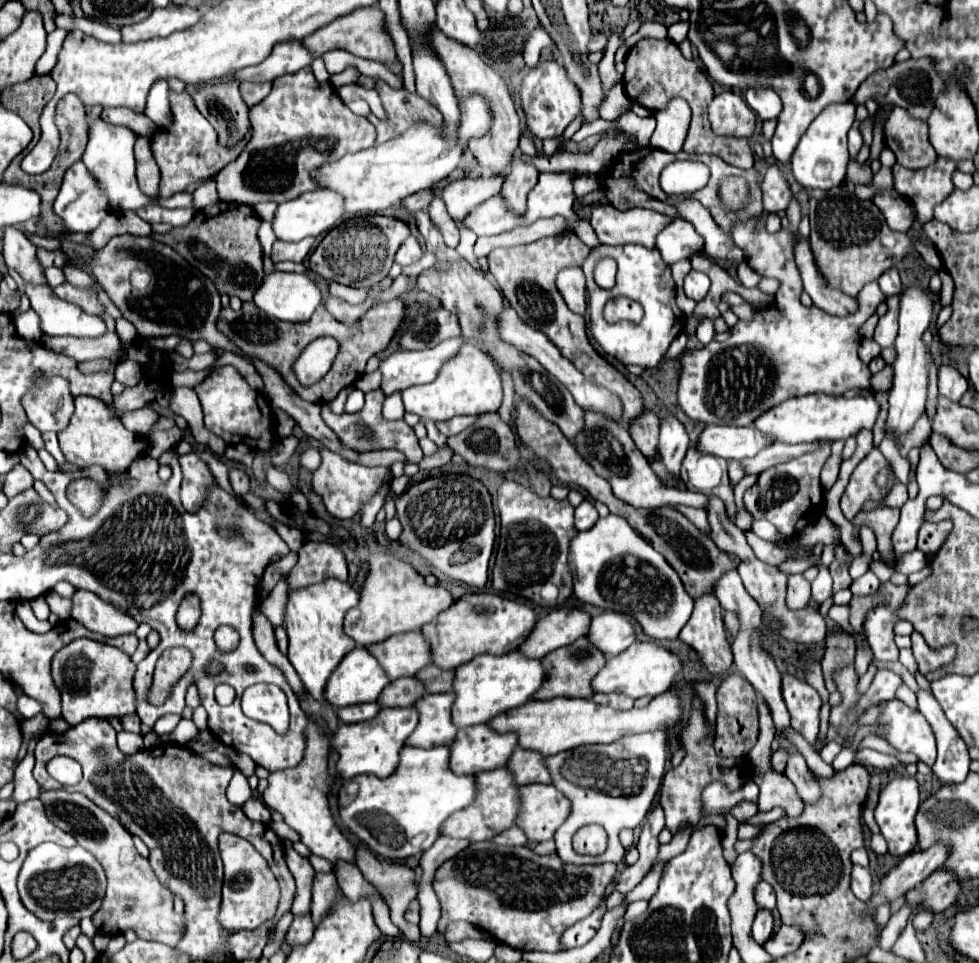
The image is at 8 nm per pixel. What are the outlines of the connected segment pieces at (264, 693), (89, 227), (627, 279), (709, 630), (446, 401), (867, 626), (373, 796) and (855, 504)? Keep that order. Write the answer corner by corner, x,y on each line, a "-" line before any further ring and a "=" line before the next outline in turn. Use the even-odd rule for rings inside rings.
252,685
244,691
244,715
264,721
274,727
278,735
288,733
290,715
286,695
276,685
=
82,161
74,163
74,167
70,167
70,171
66,171
60,193
52,205
52,211
62,219
64,227
72,233
90,233
94,231
100,221
106,217
106,213
112,211
108,197
102,193
98,179
86,169
86,165
=
598,245
582,265
586,275
586,291
588,291
588,315
590,315
590,331
596,343
604,349
606,355
616,357
622,363
640,365
644,369
656,367
664,357
668,345
678,337
684,327
682,319
676,315
676,285
670,273
670,265
662,259
658,249
648,249
644,245
-
614,257
618,263
616,285
612,289
600,289
592,279
592,269
598,259
-
616,297
628,297
644,307
644,317
640,323
606,323
604,319
604,305
=
712,593
694,601
694,613
680,631
680,639
694,647
712,675
722,675
732,665
732,651
726,641
722,607
=
466,341
462,345
462,351
458,353
458,359
450,359
450,363
442,367
438,379
428,385
408,387
406,391
402,391
402,399
406,411
434,421
446,421
456,415
494,413
502,403
500,371
496,367
496,361
486,355
486,351
476,345
476,341
=
874,607
864,619
864,635
872,647
876,661
896,661
898,647
894,643
894,625
900,621
898,609
=
402,747
402,765
394,775
380,779
376,775
356,775
346,779
338,791
342,825
356,835
372,853
384,859
408,859
426,851
440,837
442,823
476,799
476,777
456,775
450,769
450,747
432,749
=
872,449
854,469
840,499
840,507
846,519
852,519
860,511
862,503
886,497
886,491
878,491
878,485
874,483
874,475
882,467
886,467
886,457
878,449

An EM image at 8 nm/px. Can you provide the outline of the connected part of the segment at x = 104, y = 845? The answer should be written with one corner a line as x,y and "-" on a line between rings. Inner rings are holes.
42,789
40,801
44,803
46,813
50,815
50,821
62,831
74,833
78,845
94,853
106,871
106,877
108,877
106,897
102,901
102,907
92,917
96,929
100,931
110,929
120,933
132,927
140,939
158,941
158,943
176,947
182,941
182,935
186,933
186,917
174,913
170,889
166,889
158,881
148,859
138,855
132,843
132,835
122,827
122,823
114,819
108,811
90,803
90,799
84,797
82,793

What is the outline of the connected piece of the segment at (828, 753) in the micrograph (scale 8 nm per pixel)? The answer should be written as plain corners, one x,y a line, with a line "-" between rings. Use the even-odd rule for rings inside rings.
830,741
830,743
826,743
826,747
820,751
820,757
822,757
826,763
832,763
834,757
836,757
840,751
842,751
842,745
840,745
838,741

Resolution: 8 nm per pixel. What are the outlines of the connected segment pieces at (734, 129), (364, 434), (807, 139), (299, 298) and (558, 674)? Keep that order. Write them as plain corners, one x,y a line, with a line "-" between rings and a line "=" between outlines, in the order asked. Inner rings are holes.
724,91
712,99
708,105
708,117
716,135
750,139
756,131
756,113
732,91
=
374,389
366,393
366,405
358,413
342,413
336,415
330,411
328,405
322,405
322,419
324,423
338,435
342,441
342,447
352,449
356,453
366,453
366,451
384,451
384,449
396,449
402,451
408,463
420,463
422,459
422,449
418,445
418,439
406,421
386,421
382,417
382,403
384,403
384,393
382,389
=
852,101
838,103
834,107
828,107
814,119
814,123
808,127
808,131
802,135
794,155
792,155
792,171
798,183
810,189
832,189
838,187
846,177
846,165
850,161
848,145
846,145
846,133
854,123
856,105
=
276,271
266,275
252,301
266,315
274,315
280,321
302,323
308,321
322,303
322,293
308,275
=
586,637
574,641
572,645
560,647
548,653
542,663
546,663
546,683
538,689
536,699
554,699
554,697
592,697
592,679
606,665
606,655
594,647

